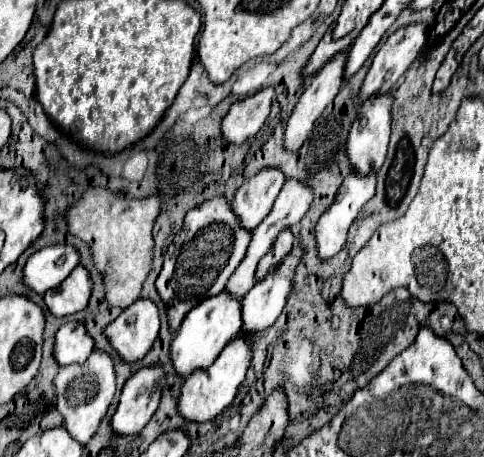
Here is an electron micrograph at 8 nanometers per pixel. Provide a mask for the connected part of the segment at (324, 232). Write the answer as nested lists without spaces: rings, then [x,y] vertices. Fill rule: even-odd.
[[[350,173],[338,193],[336,193],[336,199],[334,203],[326,209],[326,213],[320,217],[320,221],[316,223],[316,249],[318,249],[318,257],[320,261],[326,261],[330,257],[334,257],[336,253],[342,251],[342,247],[346,245],[346,239],[348,239],[348,229],[352,225],[352,221],[356,219],[356,215],[360,213],[360,209],[364,207],[364,203],[376,193],[376,175],[374,173],[368,173],[366,177],[360,177],[358,173]]]

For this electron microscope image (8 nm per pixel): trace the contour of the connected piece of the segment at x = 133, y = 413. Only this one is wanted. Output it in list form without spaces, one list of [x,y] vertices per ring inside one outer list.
[[[160,365],[144,367],[134,373],[122,387],[116,413],[110,419],[114,435],[126,437],[140,433],[158,409],[164,389],[164,371]]]

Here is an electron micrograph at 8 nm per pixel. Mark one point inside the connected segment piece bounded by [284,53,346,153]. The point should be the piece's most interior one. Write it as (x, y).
(323, 88)

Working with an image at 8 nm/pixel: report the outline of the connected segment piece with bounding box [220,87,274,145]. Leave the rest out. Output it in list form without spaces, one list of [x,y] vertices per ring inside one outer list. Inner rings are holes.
[[[266,87],[250,97],[236,101],[228,115],[222,119],[222,135],[228,143],[244,143],[252,139],[268,119],[274,89]]]

